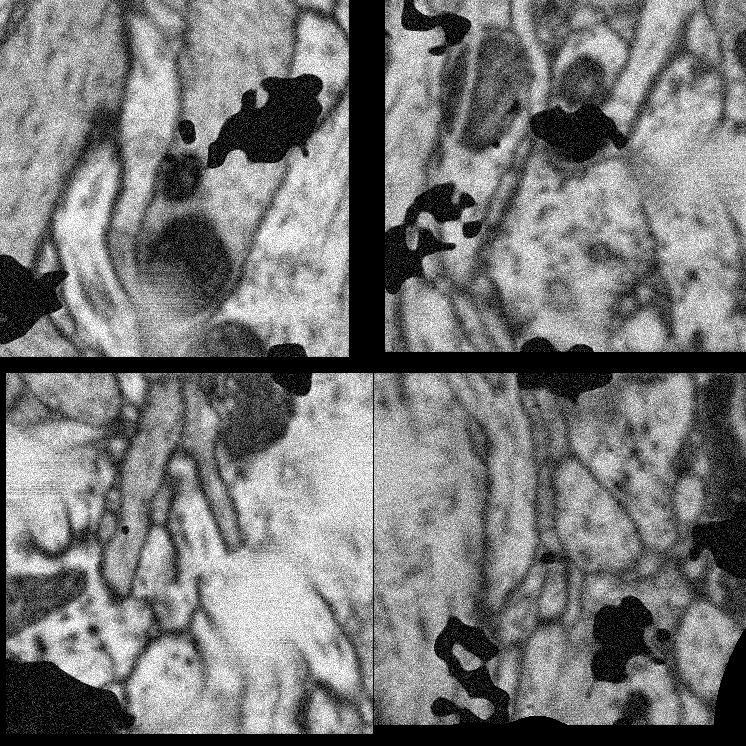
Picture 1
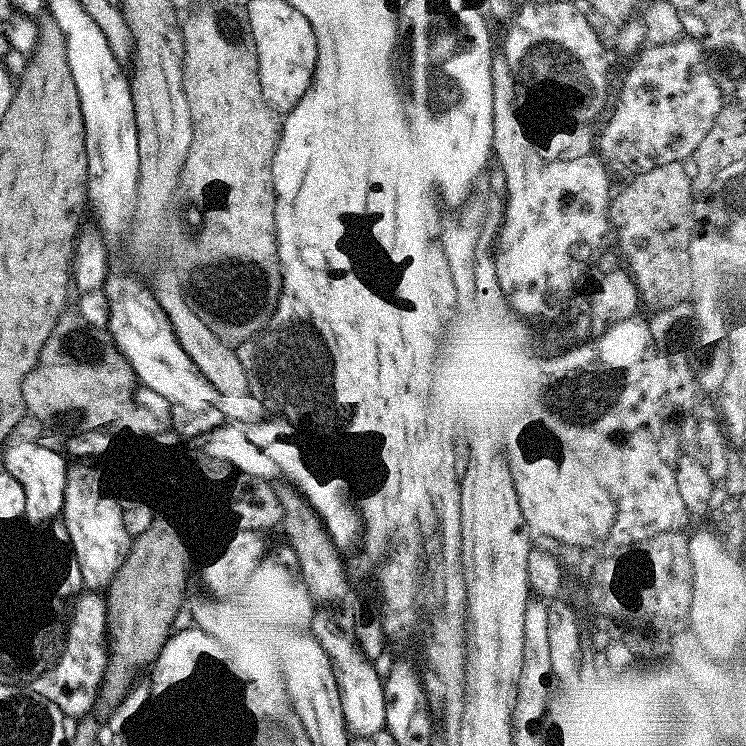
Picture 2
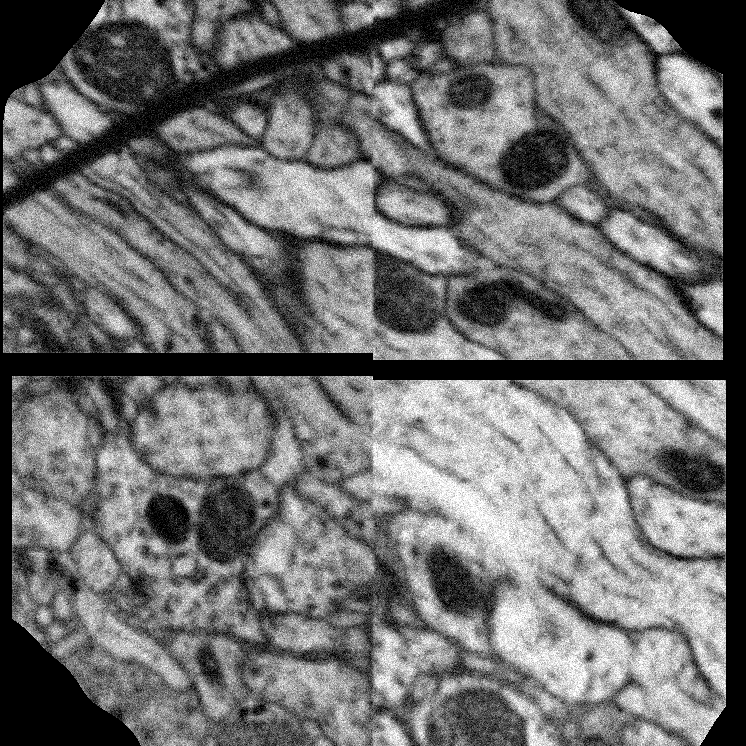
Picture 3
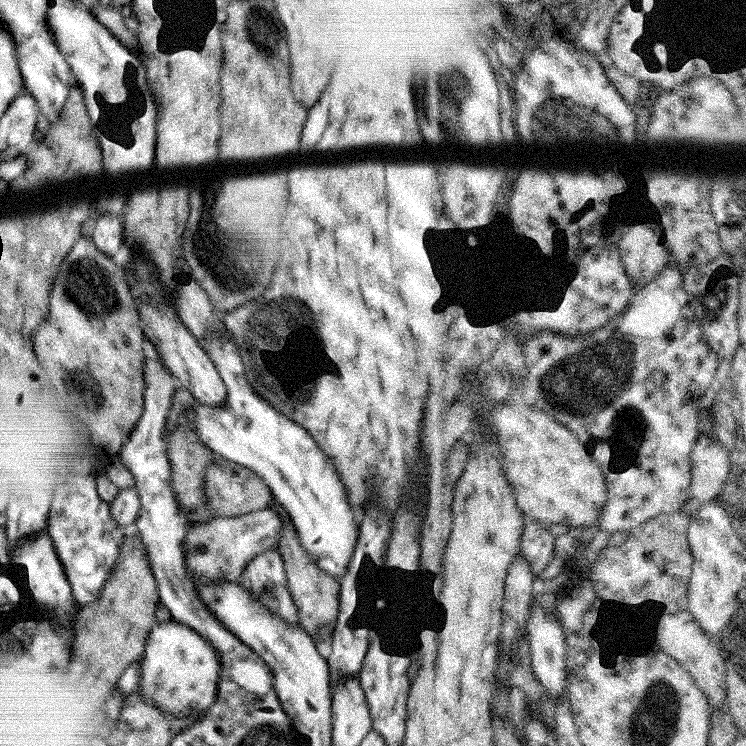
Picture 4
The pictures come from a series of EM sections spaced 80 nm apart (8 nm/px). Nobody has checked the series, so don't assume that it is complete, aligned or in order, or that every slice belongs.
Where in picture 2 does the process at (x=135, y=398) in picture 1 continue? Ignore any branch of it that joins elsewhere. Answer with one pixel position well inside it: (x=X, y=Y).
(x=195, y=413)

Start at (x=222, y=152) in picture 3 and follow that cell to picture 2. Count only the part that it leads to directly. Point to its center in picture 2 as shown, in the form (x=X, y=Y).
(x=277, y=452)

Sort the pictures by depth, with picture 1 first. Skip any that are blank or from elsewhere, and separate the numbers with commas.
1, 2, 4, 3

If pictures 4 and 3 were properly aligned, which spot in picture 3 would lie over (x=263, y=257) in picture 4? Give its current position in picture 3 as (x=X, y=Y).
(x=476, y=333)

